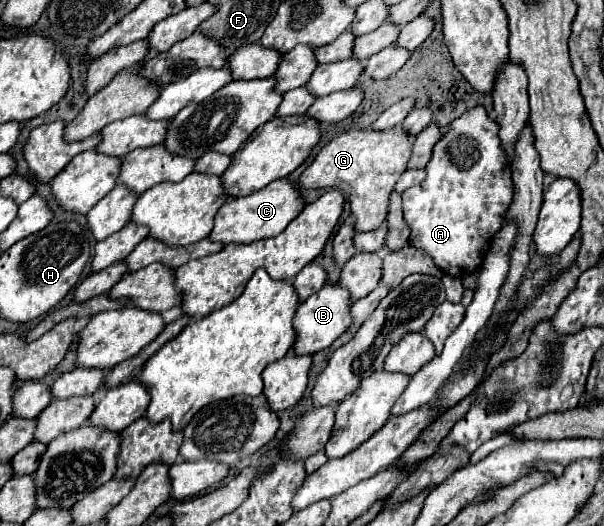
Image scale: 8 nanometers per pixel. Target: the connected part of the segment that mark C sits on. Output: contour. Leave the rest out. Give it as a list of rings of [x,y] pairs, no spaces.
[[[279,179],[269,183],[267,187],[245,195],[245,197],[237,197],[227,201],[215,215],[215,225],[213,231],[209,233],[209,241],[217,241],[223,245],[247,245],[259,239],[267,239],[267,237],[275,237],[279,235],[291,219],[295,219],[299,215],[299,211],[303,209],[303,201],[297,195],[297,191],[293,189],[293,185],[287,179]]]

